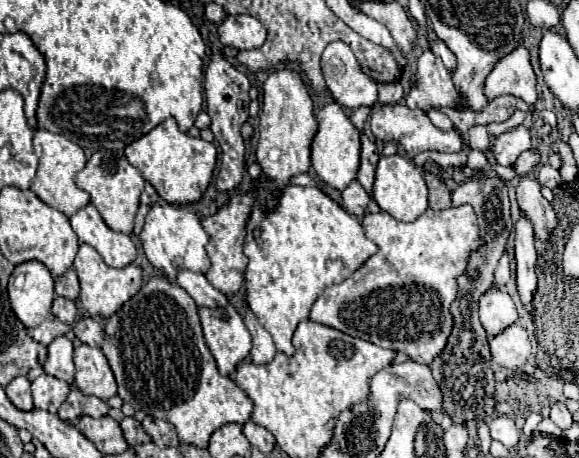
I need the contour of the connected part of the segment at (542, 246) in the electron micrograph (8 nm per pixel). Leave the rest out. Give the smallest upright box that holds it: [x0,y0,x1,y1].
[516,175,558,251]

